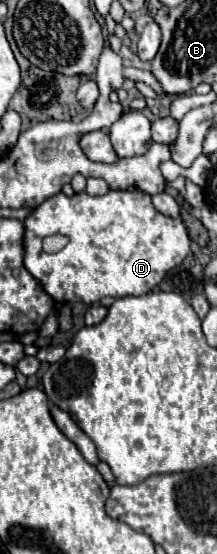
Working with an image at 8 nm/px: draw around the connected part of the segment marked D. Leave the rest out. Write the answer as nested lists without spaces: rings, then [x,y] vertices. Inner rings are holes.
[[[110,190],[104,196],[88,196],[86,192],[66,196],[56,194],[42,202],[26,220],[26,234],[24,234],[24,266],[26,270],[42,282],[44,290],[56,300],[56,302],[84,302],[84,304],[96,304],[104,296],[122,298],[122,296],[140,296],[156,288],[168,270],[178,266],[190,252],[190,238],[184,230],[184,224],[180,218],[170,218],[160,214],[154,206],[148,194],[140,190],[122,192],[122,190]],[[52,234],[64,234],[70,236],[70,242],[66,248],[62,248],[56,254],[46,254],[42,250],[42,240]]]

